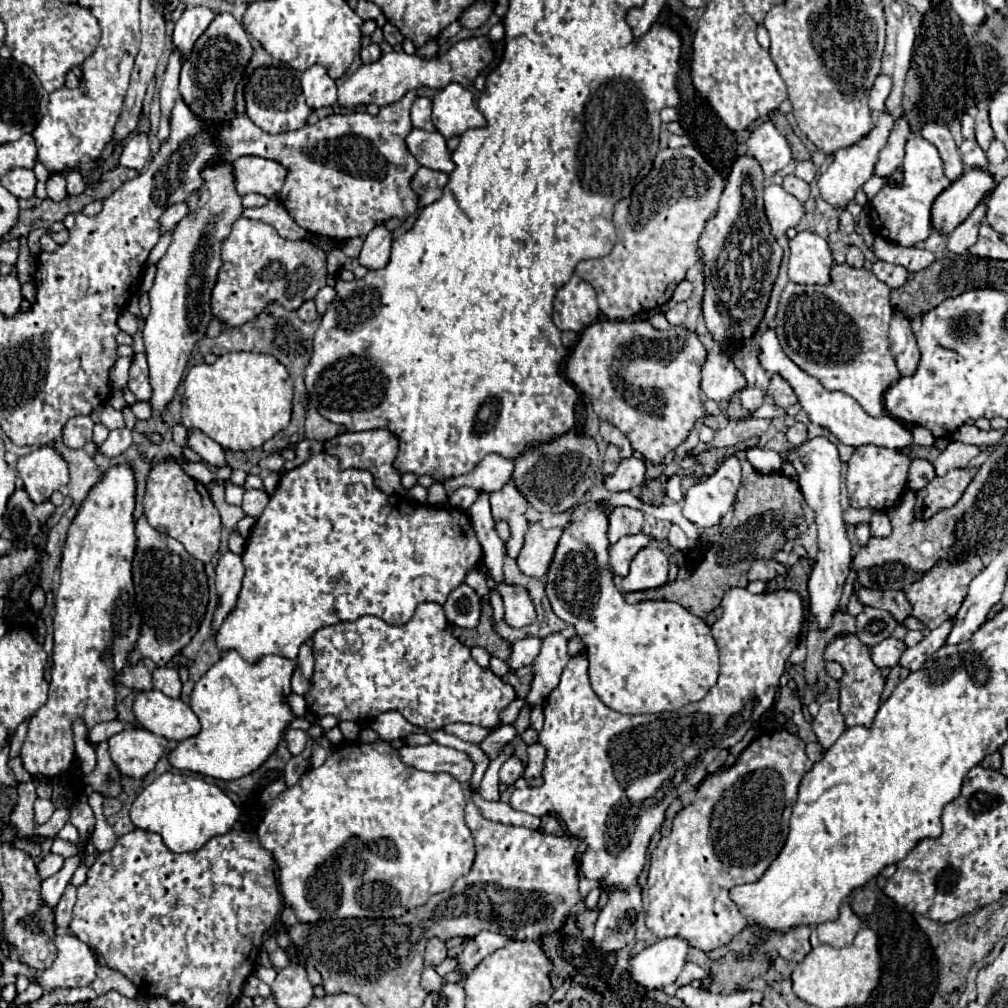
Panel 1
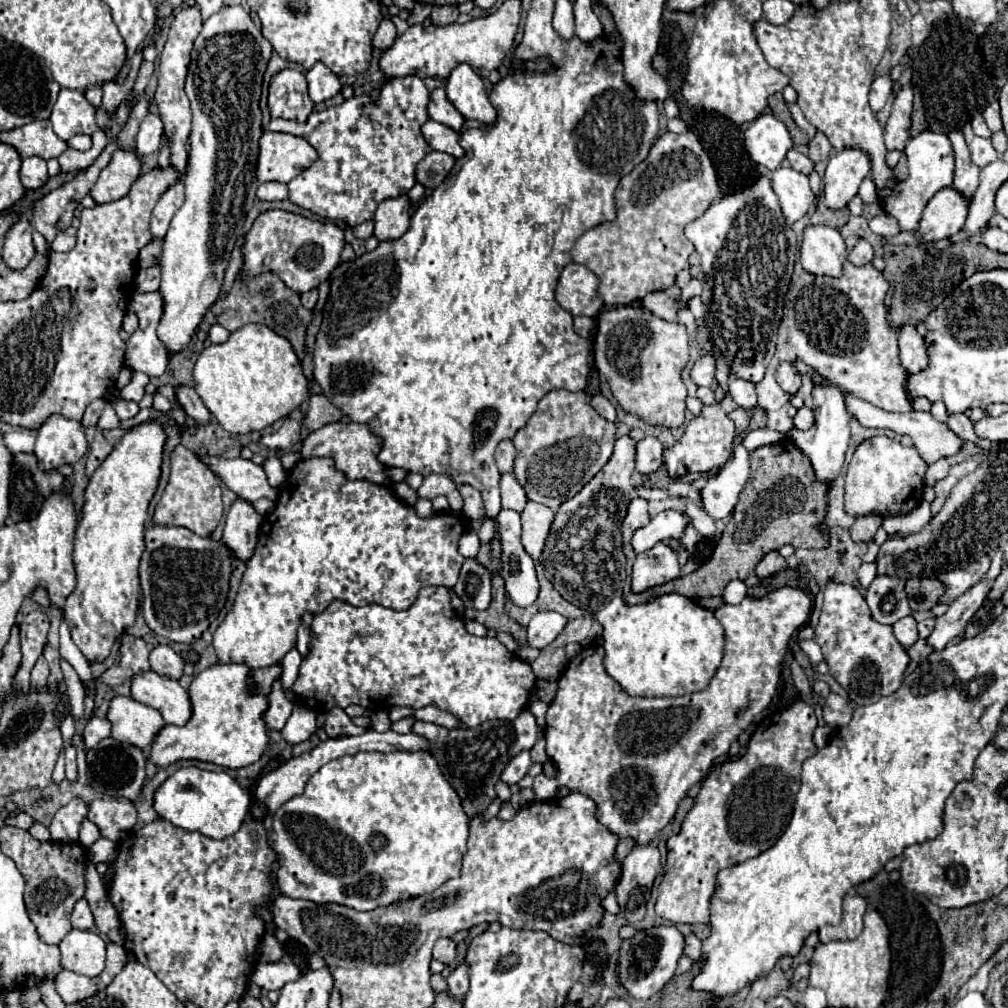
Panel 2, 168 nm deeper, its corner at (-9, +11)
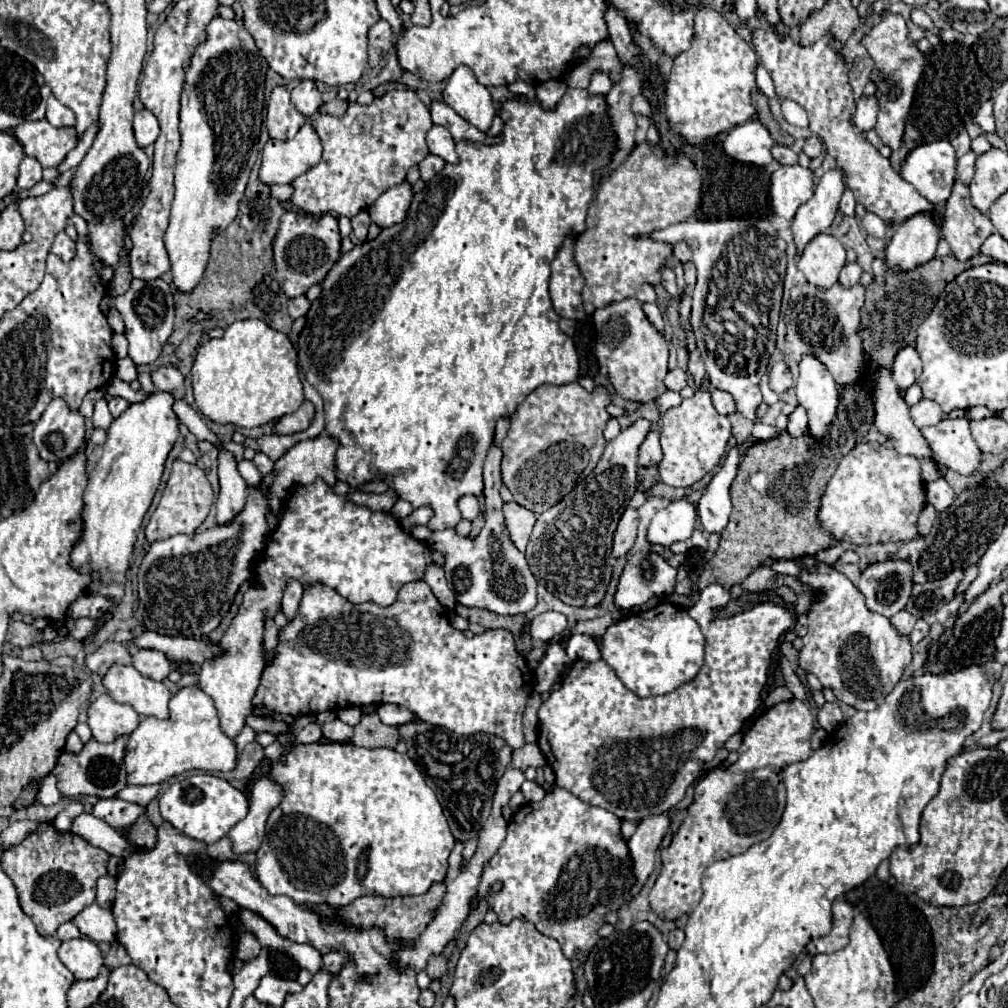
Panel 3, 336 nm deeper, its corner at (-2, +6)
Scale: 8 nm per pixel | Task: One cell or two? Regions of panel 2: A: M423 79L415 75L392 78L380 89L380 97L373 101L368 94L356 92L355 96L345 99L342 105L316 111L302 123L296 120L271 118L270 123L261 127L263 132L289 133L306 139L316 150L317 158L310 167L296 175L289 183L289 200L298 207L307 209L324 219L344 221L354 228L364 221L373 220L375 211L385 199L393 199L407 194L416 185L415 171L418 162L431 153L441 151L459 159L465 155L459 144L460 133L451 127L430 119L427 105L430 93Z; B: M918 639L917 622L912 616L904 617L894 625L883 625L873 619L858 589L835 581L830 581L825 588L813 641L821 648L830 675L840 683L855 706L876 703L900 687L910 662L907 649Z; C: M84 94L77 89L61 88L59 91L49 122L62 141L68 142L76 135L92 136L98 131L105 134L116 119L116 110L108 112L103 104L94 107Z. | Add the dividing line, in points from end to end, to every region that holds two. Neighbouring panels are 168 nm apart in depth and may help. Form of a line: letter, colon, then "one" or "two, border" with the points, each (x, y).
A: two, border (428, 117), (420, 131), (425, 142), (433, 150)
B: two, border (891, 625), (893, 636), (906, 649)
C: one

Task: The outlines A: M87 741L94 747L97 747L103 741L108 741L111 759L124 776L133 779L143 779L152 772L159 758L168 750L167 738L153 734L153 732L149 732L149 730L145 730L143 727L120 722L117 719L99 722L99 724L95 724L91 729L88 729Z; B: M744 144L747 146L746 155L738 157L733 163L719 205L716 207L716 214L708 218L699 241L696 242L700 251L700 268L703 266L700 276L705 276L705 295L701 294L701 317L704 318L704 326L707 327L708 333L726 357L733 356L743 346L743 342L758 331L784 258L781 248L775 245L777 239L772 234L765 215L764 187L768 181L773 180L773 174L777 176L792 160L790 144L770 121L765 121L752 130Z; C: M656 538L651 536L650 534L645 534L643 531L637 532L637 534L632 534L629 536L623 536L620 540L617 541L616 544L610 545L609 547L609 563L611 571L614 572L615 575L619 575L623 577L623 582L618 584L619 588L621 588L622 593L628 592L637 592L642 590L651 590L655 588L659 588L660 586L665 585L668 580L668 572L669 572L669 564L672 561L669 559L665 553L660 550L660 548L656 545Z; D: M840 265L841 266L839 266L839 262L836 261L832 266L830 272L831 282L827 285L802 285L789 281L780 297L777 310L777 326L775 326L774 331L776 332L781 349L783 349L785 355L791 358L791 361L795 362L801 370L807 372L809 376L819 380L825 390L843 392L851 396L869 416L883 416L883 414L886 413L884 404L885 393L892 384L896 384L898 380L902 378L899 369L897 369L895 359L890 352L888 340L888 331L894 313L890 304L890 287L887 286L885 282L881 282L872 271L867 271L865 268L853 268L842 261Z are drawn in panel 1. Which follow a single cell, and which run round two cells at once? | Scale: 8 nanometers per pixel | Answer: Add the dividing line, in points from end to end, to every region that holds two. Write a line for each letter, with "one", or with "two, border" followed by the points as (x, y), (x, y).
A: two, border (136, 726), (114, 733), (108, 740)
B: two, border (745, 155), (751, 156), (758, 163), (763, 177), (767, 181)
C: two, border (655, 545), (650, 544), (643, 547), (632, 558), (628, 571), (623, 577)
D: one

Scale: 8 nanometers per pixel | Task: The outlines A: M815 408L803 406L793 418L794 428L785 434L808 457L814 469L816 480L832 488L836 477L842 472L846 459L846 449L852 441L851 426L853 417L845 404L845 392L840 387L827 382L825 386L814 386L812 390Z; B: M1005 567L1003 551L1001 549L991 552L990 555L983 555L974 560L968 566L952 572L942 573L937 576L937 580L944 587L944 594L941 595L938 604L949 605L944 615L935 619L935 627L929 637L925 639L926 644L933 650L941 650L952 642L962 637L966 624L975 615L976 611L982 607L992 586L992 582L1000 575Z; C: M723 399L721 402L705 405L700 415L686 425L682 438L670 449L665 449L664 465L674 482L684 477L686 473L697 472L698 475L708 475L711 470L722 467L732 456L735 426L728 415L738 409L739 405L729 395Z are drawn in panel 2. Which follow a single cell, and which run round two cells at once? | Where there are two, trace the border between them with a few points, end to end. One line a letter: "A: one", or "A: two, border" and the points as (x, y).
A: two, border (813, 410), (814, 421), (809, 428), (805, 430), (794, 428)
B: two, border (990, 555), (990, 564), (983, 576), (948, 604)
C: one

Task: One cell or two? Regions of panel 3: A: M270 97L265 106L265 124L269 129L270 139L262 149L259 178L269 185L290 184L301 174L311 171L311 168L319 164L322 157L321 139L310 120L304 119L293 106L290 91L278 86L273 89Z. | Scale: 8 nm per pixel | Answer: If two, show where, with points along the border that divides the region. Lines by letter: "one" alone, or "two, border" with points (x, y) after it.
A: two, border (306, 120), (290, 138), (284, 140), (270, 139)

